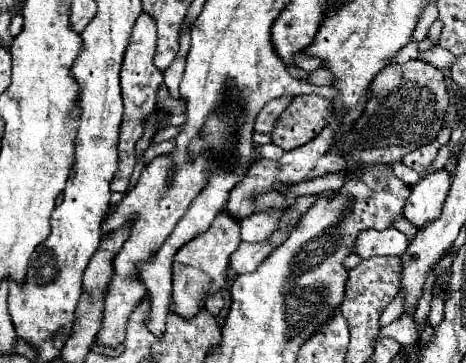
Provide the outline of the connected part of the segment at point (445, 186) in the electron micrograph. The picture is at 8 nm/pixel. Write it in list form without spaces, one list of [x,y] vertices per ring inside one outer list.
[[[446,169],[436,171],[434,175],[426,175],[416,185],[412,185],[412,193],[404,205],[404,217],[416,229],[422,229],[426,223],[438,219],[448,189],[450,189],[450,175]]]

